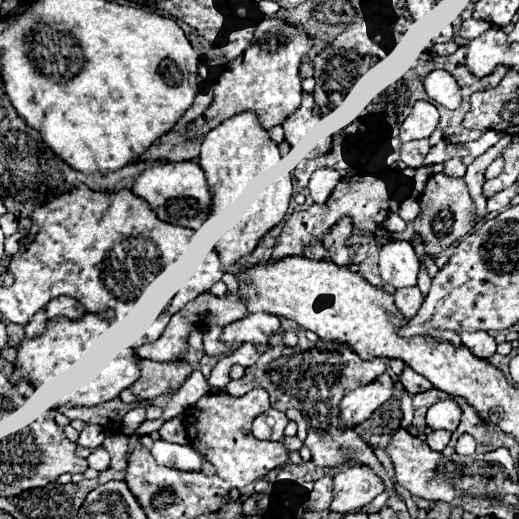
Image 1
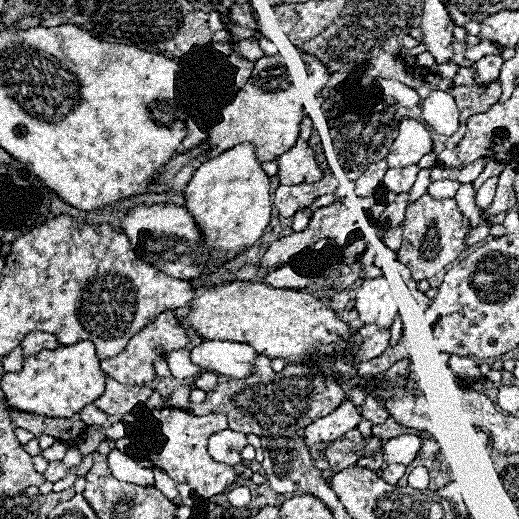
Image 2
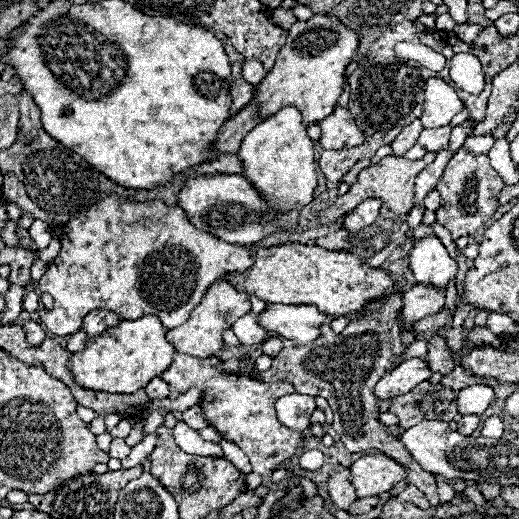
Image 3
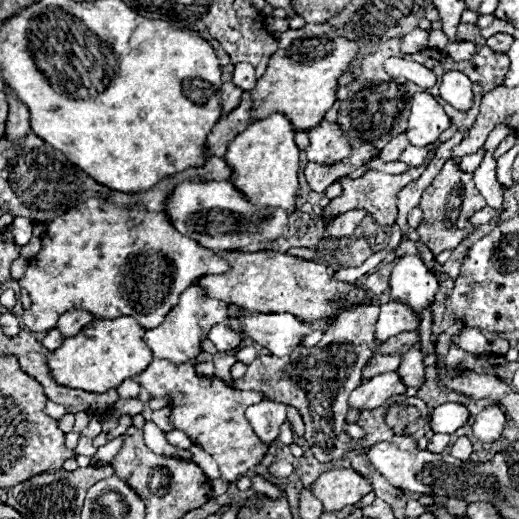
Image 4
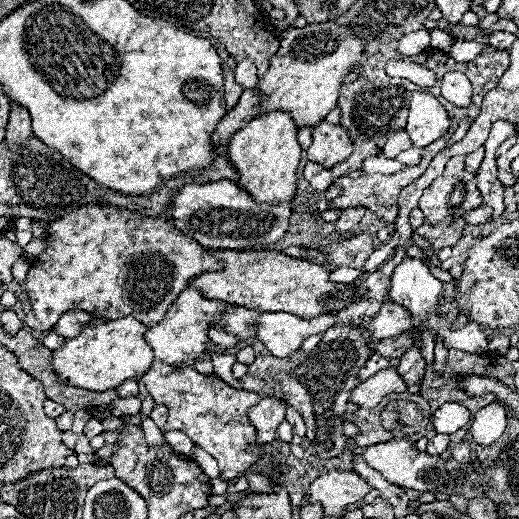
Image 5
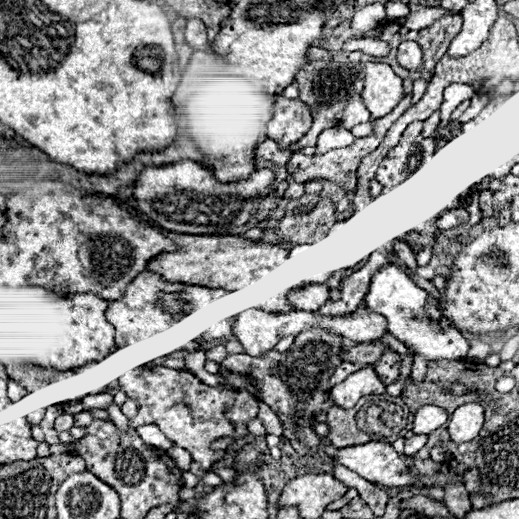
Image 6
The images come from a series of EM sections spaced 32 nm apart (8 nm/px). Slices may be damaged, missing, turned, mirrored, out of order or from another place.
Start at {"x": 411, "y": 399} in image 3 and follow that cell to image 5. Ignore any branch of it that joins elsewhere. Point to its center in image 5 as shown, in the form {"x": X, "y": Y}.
{"x": 370, "y": 429}

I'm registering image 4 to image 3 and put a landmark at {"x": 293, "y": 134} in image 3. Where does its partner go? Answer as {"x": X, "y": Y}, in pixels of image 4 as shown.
{"x": 279, "y": 143}

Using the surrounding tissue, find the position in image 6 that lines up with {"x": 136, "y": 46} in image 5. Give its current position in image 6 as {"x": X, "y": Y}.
{"x": 87, "y": 17}

